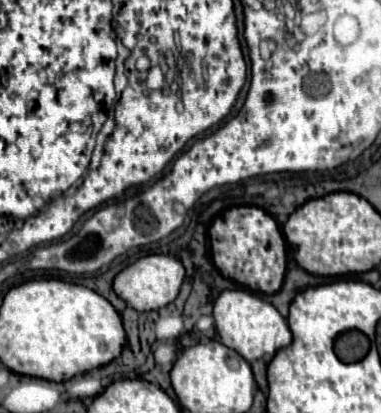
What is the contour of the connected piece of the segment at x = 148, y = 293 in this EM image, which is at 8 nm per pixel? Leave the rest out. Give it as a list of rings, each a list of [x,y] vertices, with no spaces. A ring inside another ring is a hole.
[[[147,255],[137,259],[135,263],[127,265],[123,271],[119,271],[113,279],[113,291],[133,309],[137,311],[151,311],[169,305],[185,279],[185,269],[179,259],[169,255]]]

